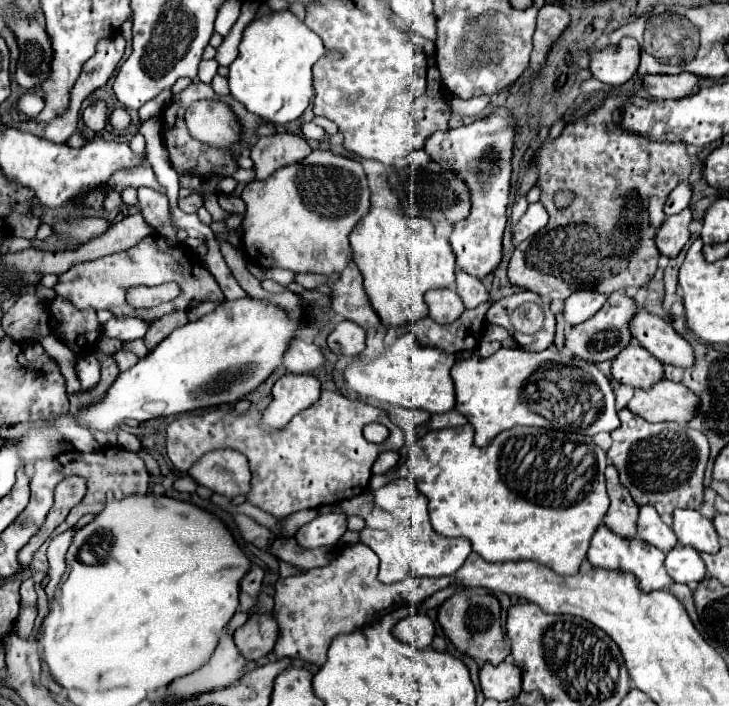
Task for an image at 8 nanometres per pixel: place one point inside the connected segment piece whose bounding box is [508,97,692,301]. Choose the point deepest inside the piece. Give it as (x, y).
(604, 241)

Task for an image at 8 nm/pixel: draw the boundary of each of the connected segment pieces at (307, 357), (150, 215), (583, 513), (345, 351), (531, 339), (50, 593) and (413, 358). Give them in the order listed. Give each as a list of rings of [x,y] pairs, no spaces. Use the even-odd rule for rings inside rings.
[[[294,339],[290,349],[284,355],[284,367],[294,373],[310,373],[316,375],[320,367],[324,367],[326,359],[314,343],[306,343],[302,339]]]
[[[140,187],[138,189],[138,207],[148,225],[158,227],[160,229],[158,233],[162,237],[166,237],[170,243],[178,243],[176,231],[174,231],[174,227],[170,223],[170,215],[168,215],[166,195],[160,195],[158,191],[148,189],[148,187]]]
[[[466,423],[462,427],[428,431],[412,445],[406,461],[397,471],[373,475],[369,485],[377,490],[394,479],[408,478],[409,473],[416,473],[414,481],[418,489],[430,501],[428,511],[436,533],[444,537],[466,537],[472,543],[472,551],[492,563],[528,559],[542,563],[560,575],[576,575],[590,547],[590,539],[610,507],[604,469],[606,453],[586,435],[516,427],[500,433],[482,449],[474,445],[474,427]],[[558,487],[564,493],[562,497],[558,497]]]
[[[342,321],[330,335],[328,335],[328,347],[336,355],[348,355],[356,357],[366,347],[366,331],[350,321]]]
[[[536,301],[536,303],[540,303],[540,307],[542,307],[544,313],[546,313],[544,327],[542,327],[538,333],[534,333],[534,335],[516,337],[516,341],[518,341],[524,349],[530,349],[530,351],[544,351],[544,349],[548,349],[548,345],[554,341],[554,315],[552,315],[552,311],[550,311],[548,305],[544,307],[542,301]]]
[[[68,529],[60,535],[56,535],[50,545],[48,545],[48,563],[50,563],[50,569],[48,569],[48,585],[46,585],[46,595],[48,597],[48,604],[50,606],[52,599],[54,599],[54,594],[58,583],[60,583],[60,577],[64,575],[64,555],[70,547],[70,541],[72,541],[72,535],[74,535],[74,529]]]
[[[406,333],[398,337],[384,355],[372,359],[366,365],[356,357],[344,369],[344,377],[348,387],[362,397],[374,397],[378,401],[406,409],[424,409],[434,415],[446,413],[456,405],[454,383],[450,377],[450,369],[454,363],[456,361],[452,353],[446,353],[438,347],[418,345],[416,337],[412,333]]]

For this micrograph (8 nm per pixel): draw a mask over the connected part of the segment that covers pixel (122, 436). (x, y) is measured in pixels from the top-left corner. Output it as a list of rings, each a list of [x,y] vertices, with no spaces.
[[[128,431],[118,433],[118,447],[124,447],[128,451],[140,451],[140,439]]]

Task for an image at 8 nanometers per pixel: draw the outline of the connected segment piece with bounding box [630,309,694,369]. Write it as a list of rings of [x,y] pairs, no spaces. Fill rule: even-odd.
[[[640,309],[630,323],[630,331],[632,337],[638,339],[640,345],[646,347],[658,361],[682,369],[694,365],[694,349],[674,331],[670,321]]]

